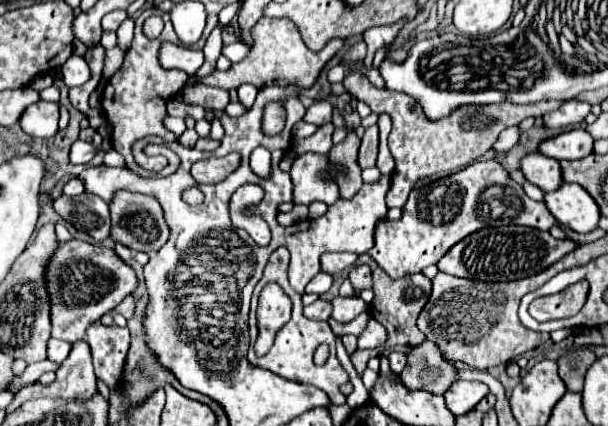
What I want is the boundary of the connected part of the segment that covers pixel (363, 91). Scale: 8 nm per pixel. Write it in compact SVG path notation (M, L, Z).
M349 71L343 79L345 89L365 101L376 114L386 113L393 119L393 129L389 133L389 149L395 157L395 171L391 175L391 187L385 195L387 207L403 207L407 201L409 191L416 187L415 181L421 177L431 178L431 181L457 173L475 159L485 155L487 149L493 147L499 133L511 125L521 123L525 117L541 117L553 109L557 109L563 101L541 101L531 105L513 105L513 103L499 103L499 105L481 105L481 107L461 107L449 119L429 121L421 107L417 107L415 99L409 95L401 95L389 89L377 89L369 83L369 79L359 71Z

